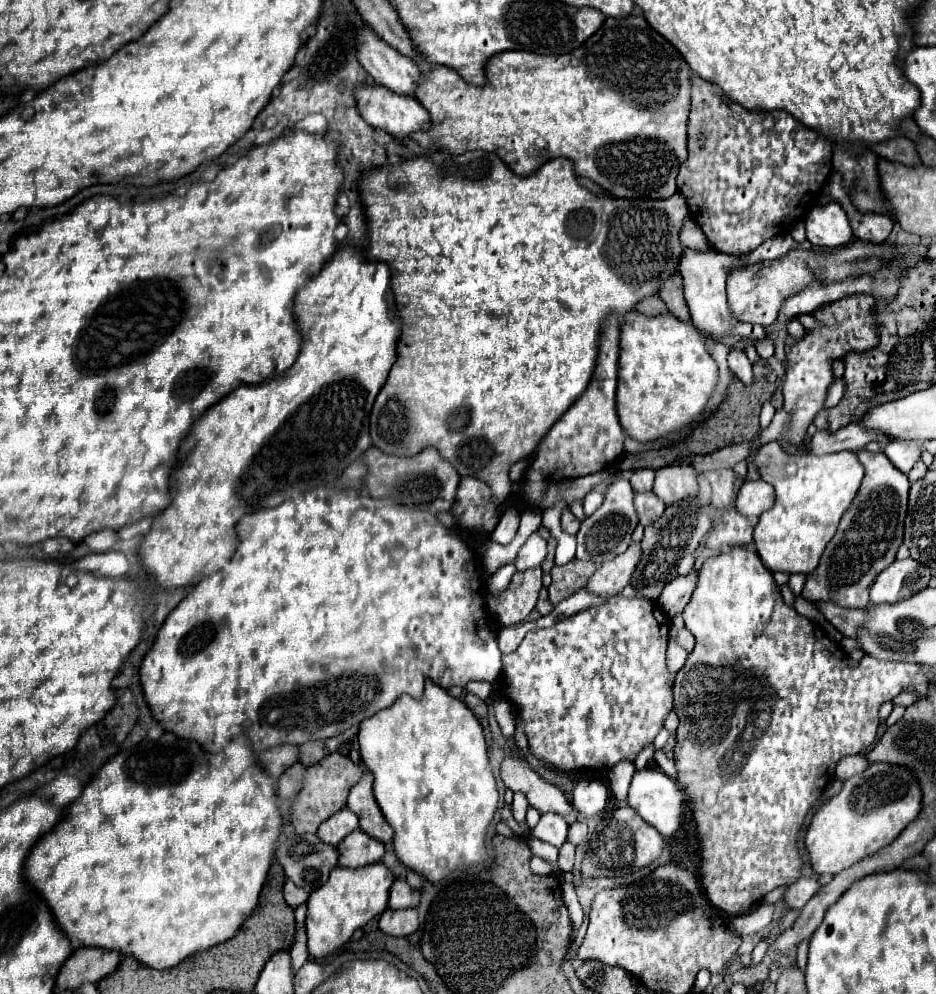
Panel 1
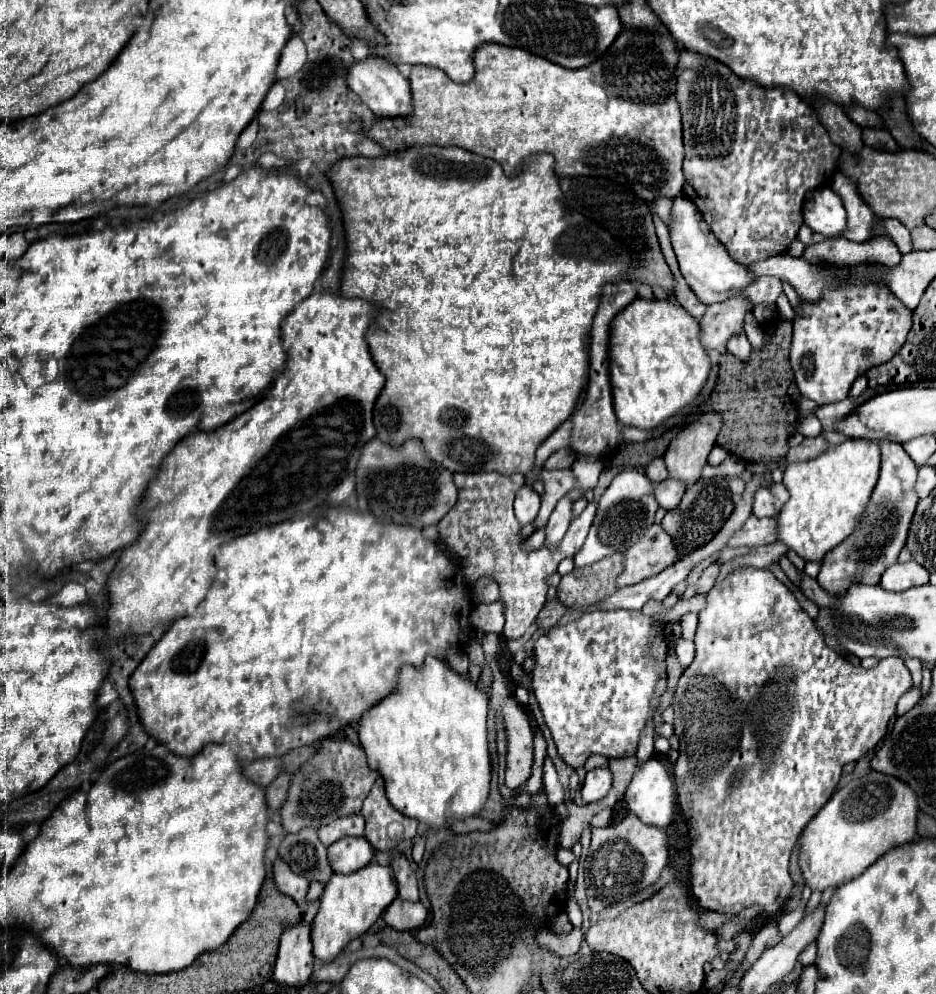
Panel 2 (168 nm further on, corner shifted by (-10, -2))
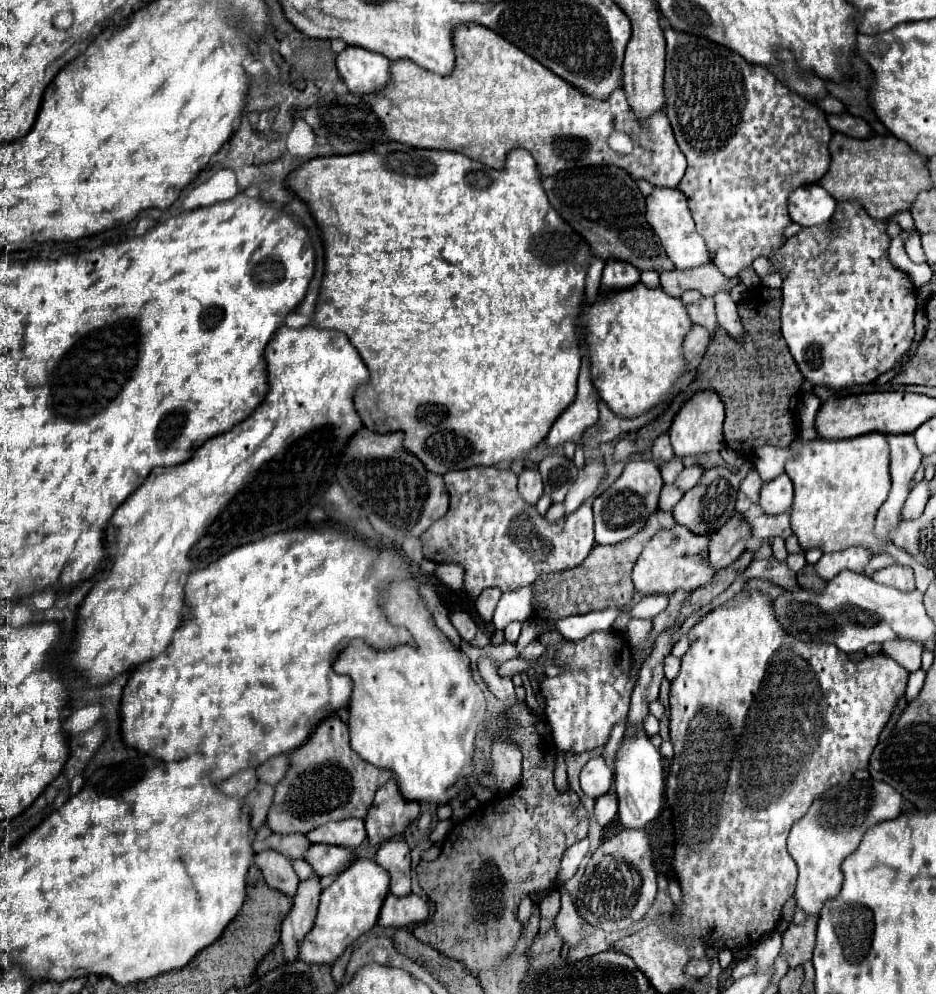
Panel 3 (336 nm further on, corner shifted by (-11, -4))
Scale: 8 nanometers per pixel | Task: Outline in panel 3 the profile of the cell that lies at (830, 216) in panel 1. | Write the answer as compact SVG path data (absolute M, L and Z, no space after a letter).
M806 184L808 188L798 188L796 192L790 194L788 198L788 212L790 218L800 224L800 226L826 226L830 224L834 210L836 210L836 200L824 192L824 188L810 188L818 184Z

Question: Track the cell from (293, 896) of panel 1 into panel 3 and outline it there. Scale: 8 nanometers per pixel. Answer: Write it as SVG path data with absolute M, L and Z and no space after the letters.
M268 850L268 852L260 852L256 854L256 864L264 874L264 880L268 882L270 888L280 890L286 896L296 896L298 890L298 876L290 864L288 858L284 858L280 852L276 850Z

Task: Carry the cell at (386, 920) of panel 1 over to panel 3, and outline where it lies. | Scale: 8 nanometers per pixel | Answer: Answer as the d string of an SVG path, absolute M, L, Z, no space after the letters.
M388 894L388 898L384 900L378 924L380 926L392 926L392 928L402 928L402 926L410 926L410 924L418 924L424 922L428 918L428 904L426 900L422 900L416 894L398 898L394 894Z

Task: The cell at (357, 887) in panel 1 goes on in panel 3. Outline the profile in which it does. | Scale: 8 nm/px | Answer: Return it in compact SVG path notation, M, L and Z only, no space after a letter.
M364 858L354 860L350 868L342 872L322 892L318 916L314 928L300 946L300 958L304 962L332 964L356 938L372 930L388 892L390 892L390 876L384 872L382 866L378 866L374 860L364 860Z

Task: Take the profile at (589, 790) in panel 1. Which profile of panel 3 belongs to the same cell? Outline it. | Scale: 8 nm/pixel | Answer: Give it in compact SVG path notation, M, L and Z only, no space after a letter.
M592 758L580 772L580 786L584 790L586 796L590 798L600 798L604 796L610 786L612 786L612 778L614 772L608 766L608 762L604 758Z

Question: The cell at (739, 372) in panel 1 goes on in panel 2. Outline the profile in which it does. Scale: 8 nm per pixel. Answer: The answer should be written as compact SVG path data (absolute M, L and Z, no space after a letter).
M745 332L733 334L733 336L729 338L729 342L727 342L727 350L729 350L731 354L735 354L737 358L747 360L747 358L749 358L749 354L751 354L751 344L749 344L749 340L747 340Z

